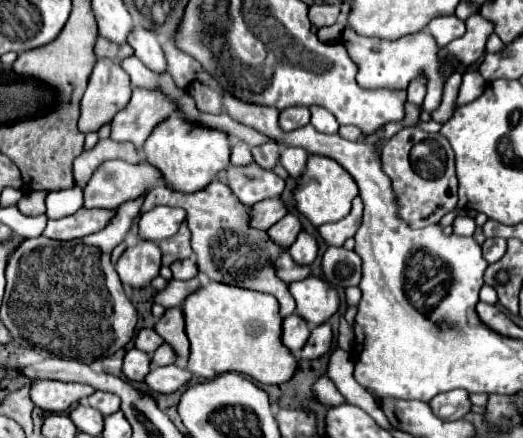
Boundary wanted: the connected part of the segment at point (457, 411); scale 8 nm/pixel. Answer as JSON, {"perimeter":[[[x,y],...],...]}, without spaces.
{"perimeter":[[[452,389],[452,391],[436,395],[436,399],[430,401],[430,407],[440,417],[448,417],[448,413],[450,413],[450,419],[456,421],[456,419],[462,419],[470,411],[472,403],[470,403],[468,391]]]}

